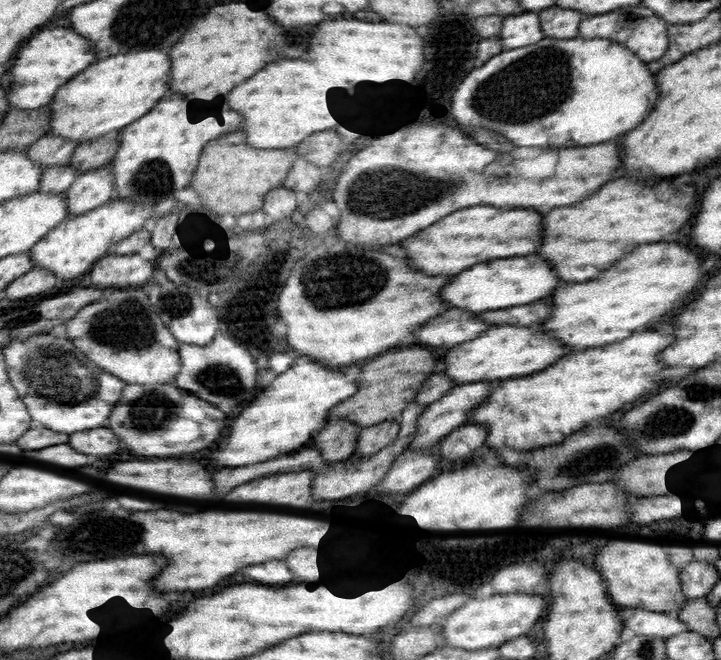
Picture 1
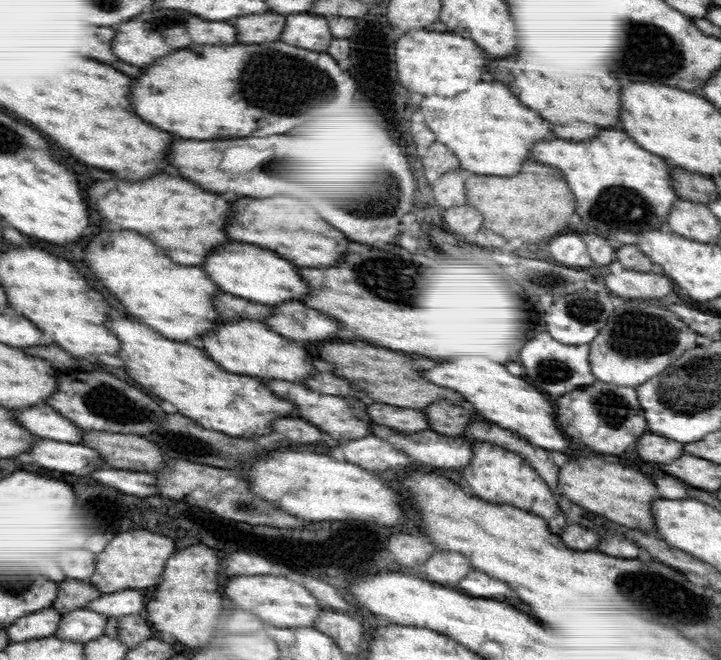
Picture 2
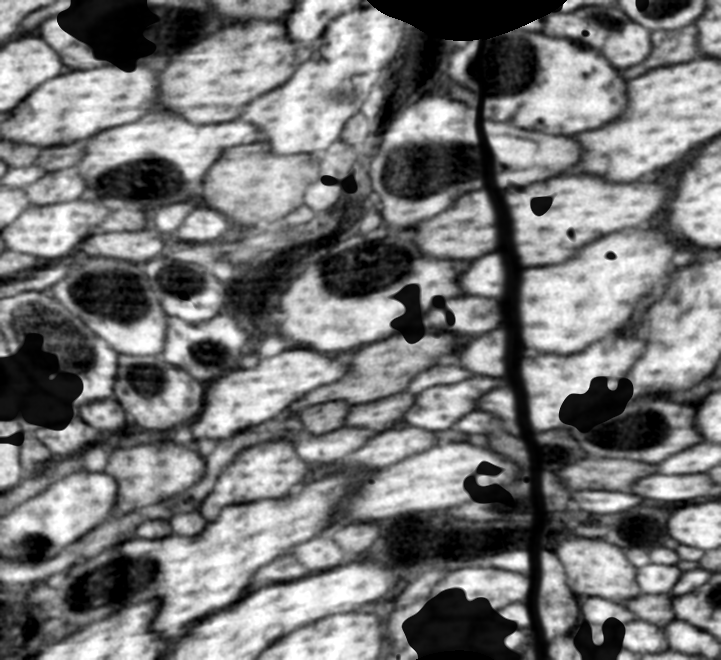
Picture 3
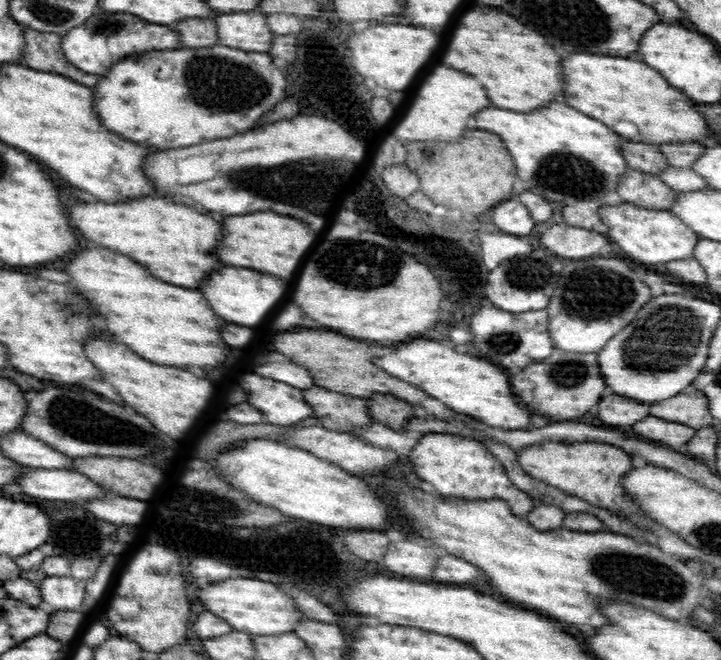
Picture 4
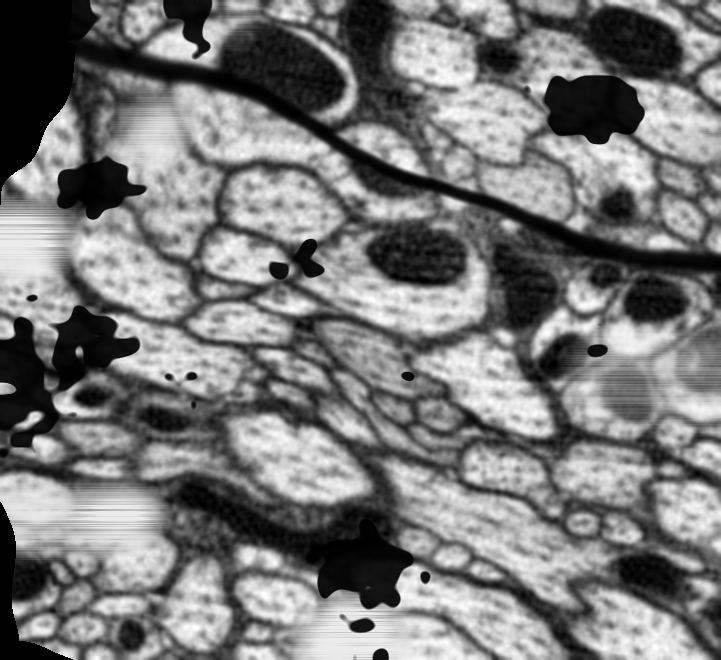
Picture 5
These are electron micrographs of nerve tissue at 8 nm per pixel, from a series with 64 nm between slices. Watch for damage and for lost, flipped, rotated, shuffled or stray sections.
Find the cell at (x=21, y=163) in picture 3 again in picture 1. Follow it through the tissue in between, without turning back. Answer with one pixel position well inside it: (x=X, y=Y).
(x=52, y=151)

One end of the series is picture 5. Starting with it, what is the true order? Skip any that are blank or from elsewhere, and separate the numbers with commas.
5, 1, 2, 3, 4

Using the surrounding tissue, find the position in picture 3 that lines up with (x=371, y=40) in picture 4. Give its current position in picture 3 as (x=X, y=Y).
(x=380, y=24)

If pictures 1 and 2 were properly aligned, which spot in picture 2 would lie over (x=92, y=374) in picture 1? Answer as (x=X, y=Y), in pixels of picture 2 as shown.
(x=660, y=382)

